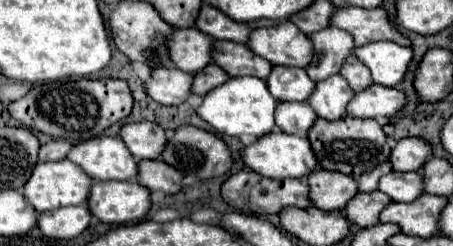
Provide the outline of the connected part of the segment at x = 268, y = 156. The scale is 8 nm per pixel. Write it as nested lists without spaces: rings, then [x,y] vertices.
[[[270,132],[260,136],[254,144],[248,144],[240,150],[240,158],[246,164],[246,168],[254,170],[260,176],[266,178],[306,178],[316,168],[316,158],[312,158],[312,148],[308,146],[308,140],[294,134],[284,132]]]

